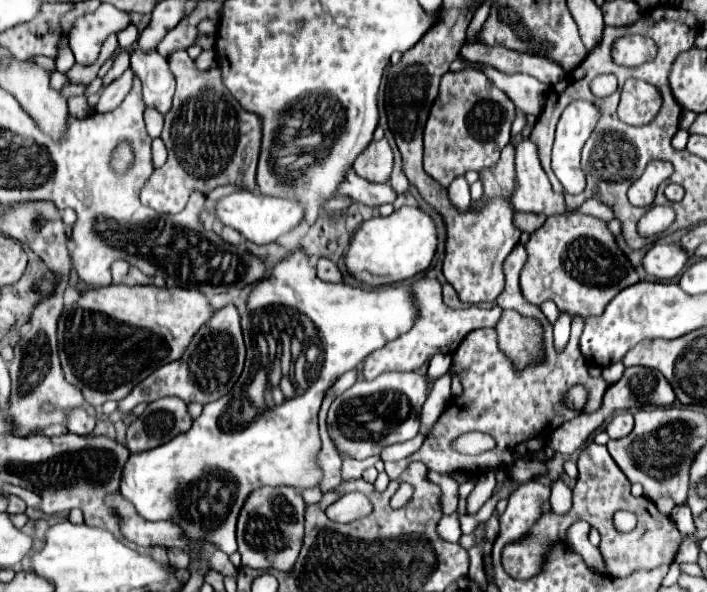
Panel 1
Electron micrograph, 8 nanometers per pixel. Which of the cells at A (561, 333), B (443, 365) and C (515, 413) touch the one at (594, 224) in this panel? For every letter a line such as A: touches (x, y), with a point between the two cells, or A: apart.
A: touches (567, 312)
B: apart
C: touches (519, 280)

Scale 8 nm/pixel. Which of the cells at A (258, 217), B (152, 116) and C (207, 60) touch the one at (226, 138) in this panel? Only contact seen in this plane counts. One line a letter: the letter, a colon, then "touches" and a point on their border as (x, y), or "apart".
A: touches (250, 190)
B: touches (162, 126)
C: touches (202, 70)

